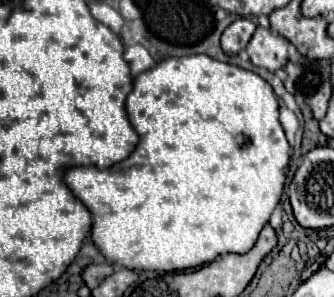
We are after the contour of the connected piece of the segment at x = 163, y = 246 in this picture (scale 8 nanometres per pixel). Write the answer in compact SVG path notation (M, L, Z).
M190 55L190 57L170 57L160 61L154 69L140 73L134 77L134 89L126 99L126 111L130 125L140 135L140 143L136 151L112 165L110 169L96 169L96 167L72 167L66 171L66 185L68 189L90 209L94 225L92 225L92 241L102 251L102 255L112 265L124 265L134 271L160 271L160 273L172 273L172 271L184 271L200 267L208 261L214 261L218 255L224 253L248 253L252 245L256 243L256 237L260 235L260 229L268 225L270 215L280 205L286 185L286 169L290 167L290 143L286 139L286 133L280 125L280 103L270 87L260 75L254 71L242 69L238 65L216 61L208 55Z

